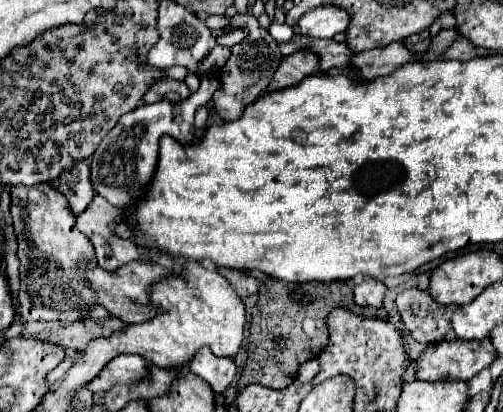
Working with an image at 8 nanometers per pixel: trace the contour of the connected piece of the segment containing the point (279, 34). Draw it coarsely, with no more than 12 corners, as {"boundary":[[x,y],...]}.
{"boundary":[[271,22],[269,33],[278,42],[287,42],[294,30],[287,24]]}

